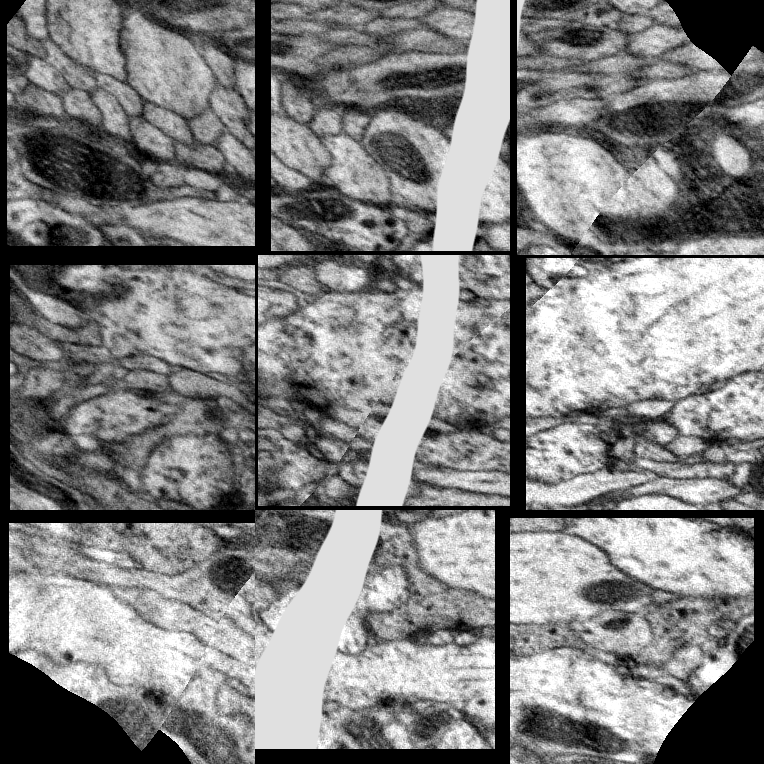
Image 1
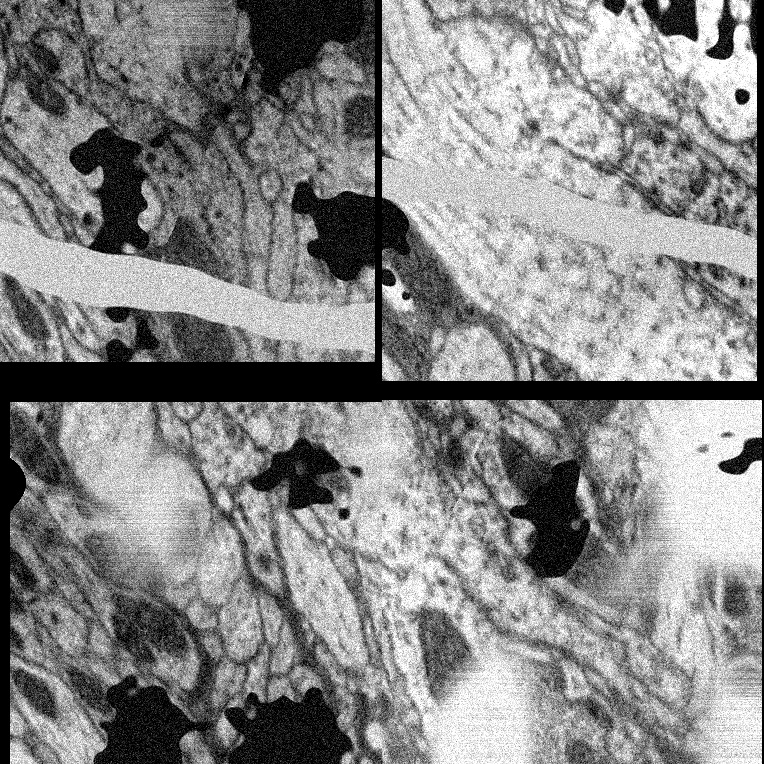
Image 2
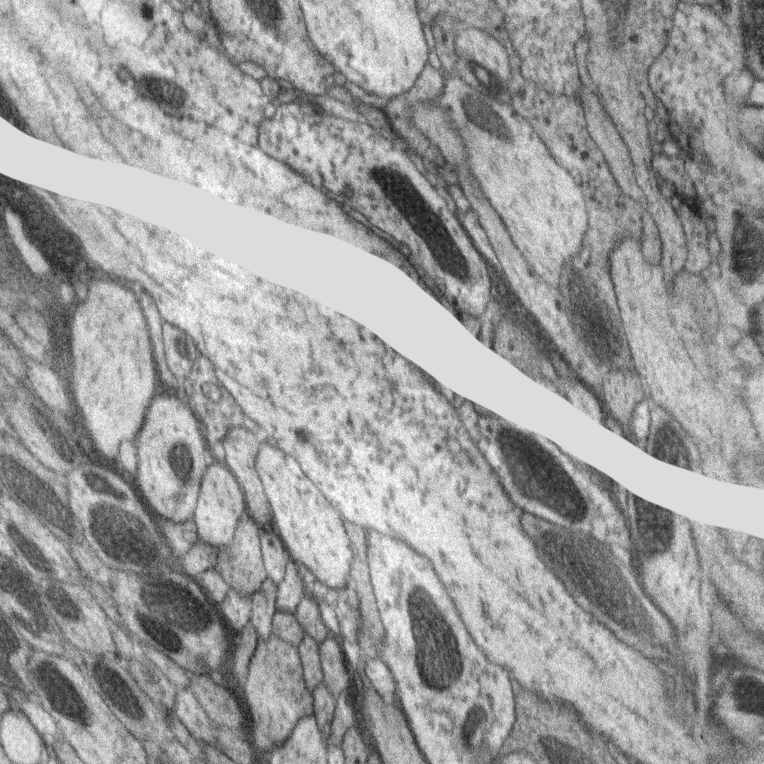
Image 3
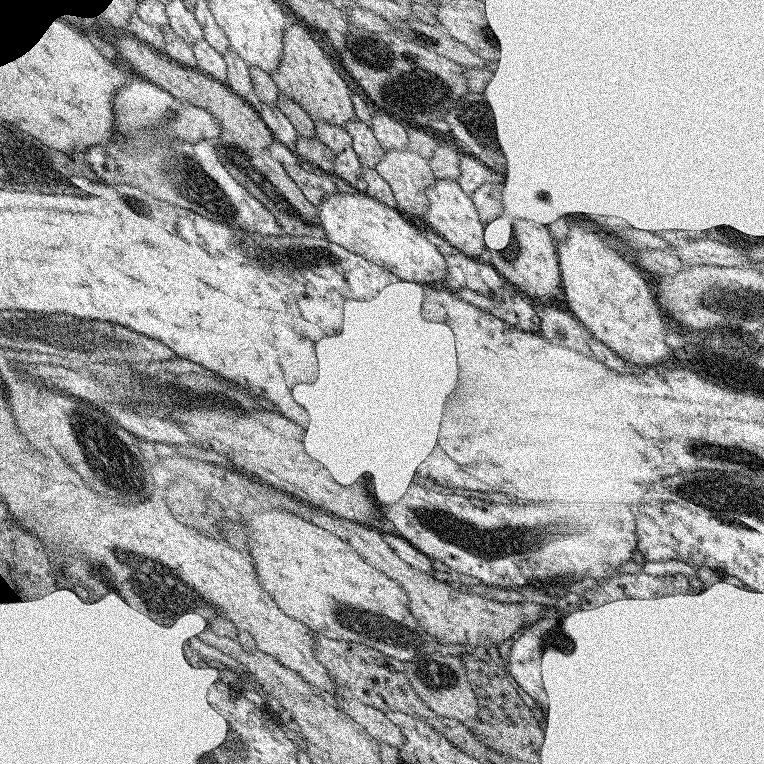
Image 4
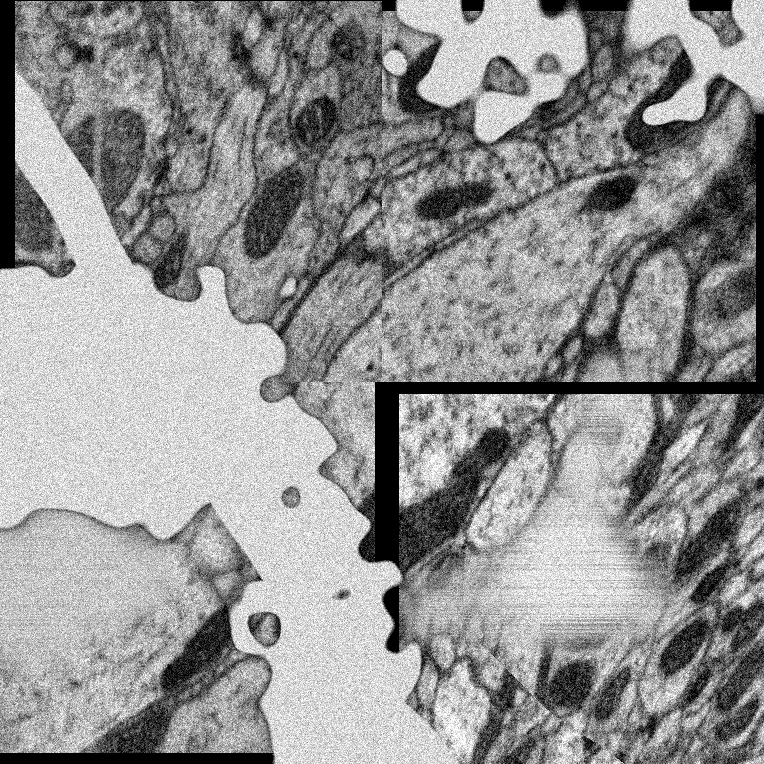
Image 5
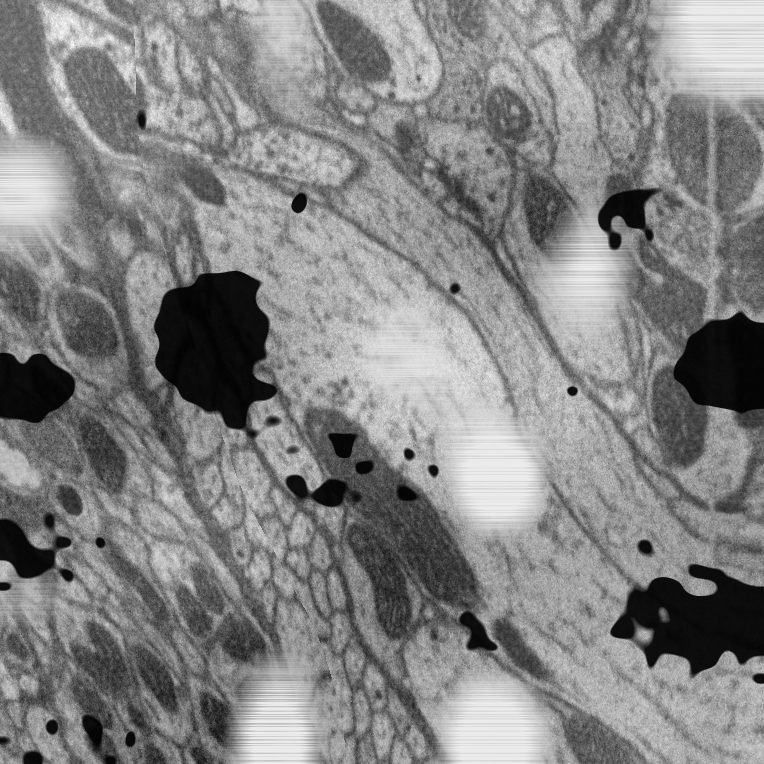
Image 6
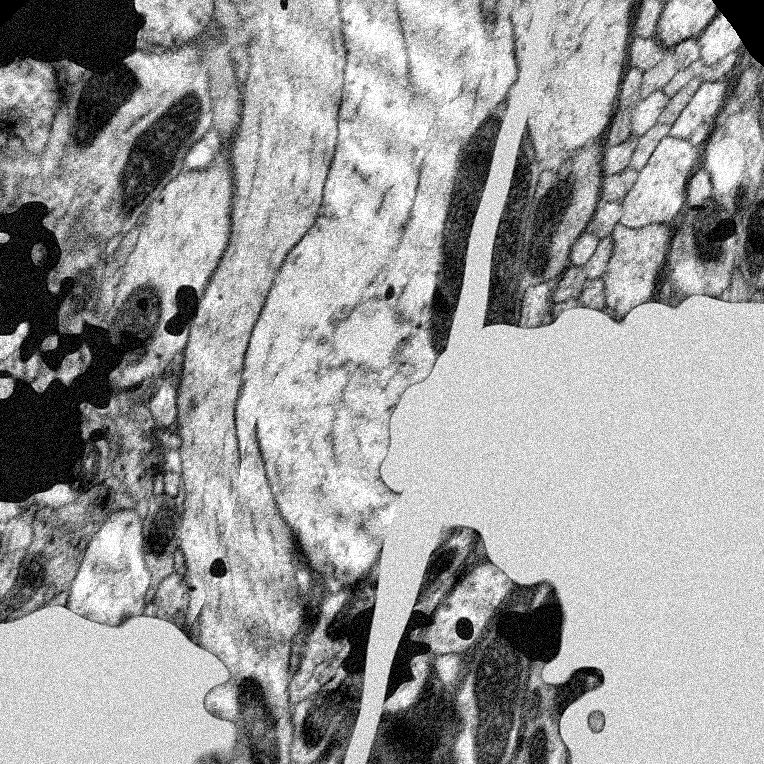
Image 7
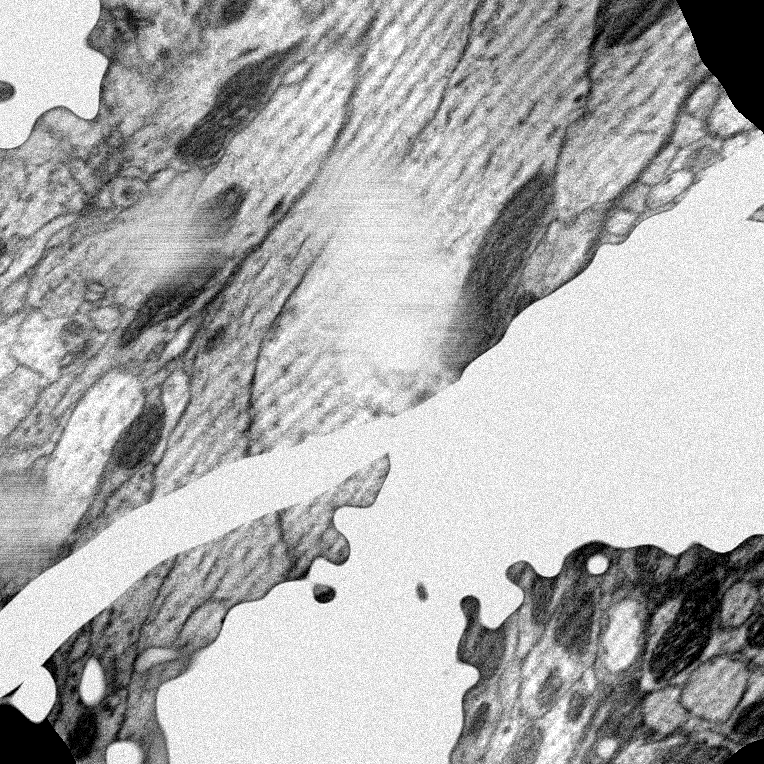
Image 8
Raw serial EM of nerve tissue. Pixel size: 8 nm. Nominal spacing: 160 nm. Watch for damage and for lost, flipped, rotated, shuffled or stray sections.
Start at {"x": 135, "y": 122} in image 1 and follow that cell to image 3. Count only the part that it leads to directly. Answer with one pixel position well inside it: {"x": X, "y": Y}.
{"x": 334, "y": 670}

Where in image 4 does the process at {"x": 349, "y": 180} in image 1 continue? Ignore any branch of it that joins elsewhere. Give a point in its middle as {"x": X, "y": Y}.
{"x": 454, "y": 219}

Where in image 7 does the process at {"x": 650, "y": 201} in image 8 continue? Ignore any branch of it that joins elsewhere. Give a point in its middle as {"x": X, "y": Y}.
{"x": 644, "y": 114}

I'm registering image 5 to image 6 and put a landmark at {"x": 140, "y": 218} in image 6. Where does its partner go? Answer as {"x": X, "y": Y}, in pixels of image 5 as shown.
{"x": 656, "y": 207}

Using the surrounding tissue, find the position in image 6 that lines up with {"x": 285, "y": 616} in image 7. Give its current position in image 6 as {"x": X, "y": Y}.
{"x": 247, "y": 128}

